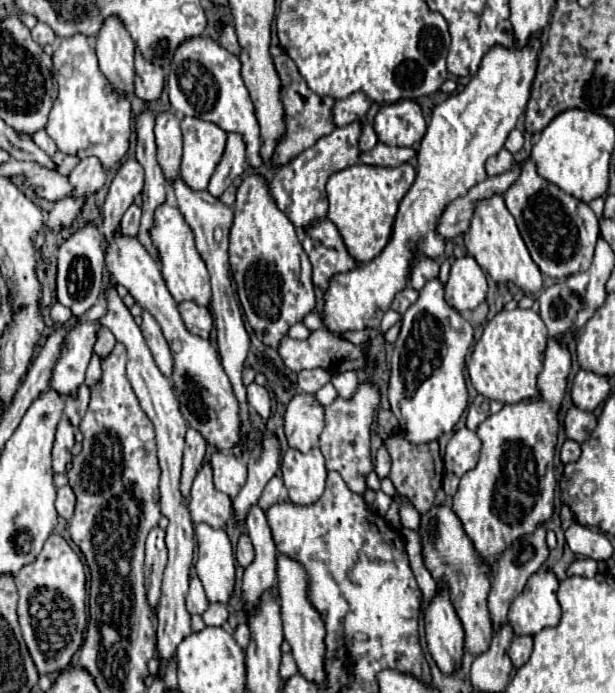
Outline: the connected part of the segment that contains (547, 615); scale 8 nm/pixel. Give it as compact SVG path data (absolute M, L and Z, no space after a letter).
M540 569L532 575L532 579L528 579L524 591L512 601L510 611L508 611L508 623L516 635L536 635L544 627L558 625L562 611L560 611L560 603L556 599L556 591L558 591L558 579L550 569Z

